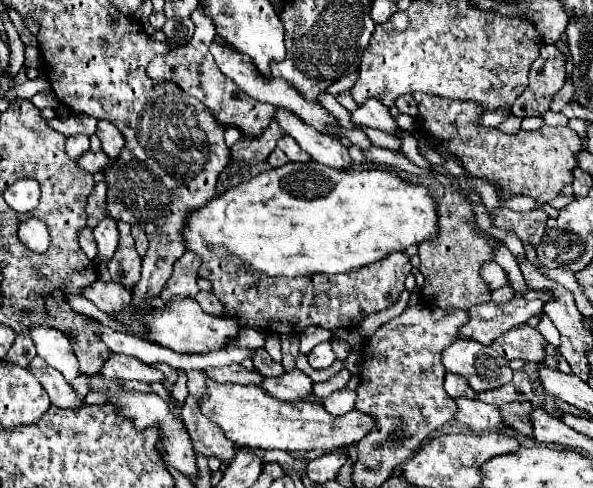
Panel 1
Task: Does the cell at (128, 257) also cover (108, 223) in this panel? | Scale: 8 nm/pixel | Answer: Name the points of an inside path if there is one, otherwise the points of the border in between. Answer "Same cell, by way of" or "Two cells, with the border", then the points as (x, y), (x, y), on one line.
Two cells, with the border (106, 266), (107, 263), (112, 259), (112, 256), (114, 255), (114, 252), (116, 251), (119, 242), (117, 221)

